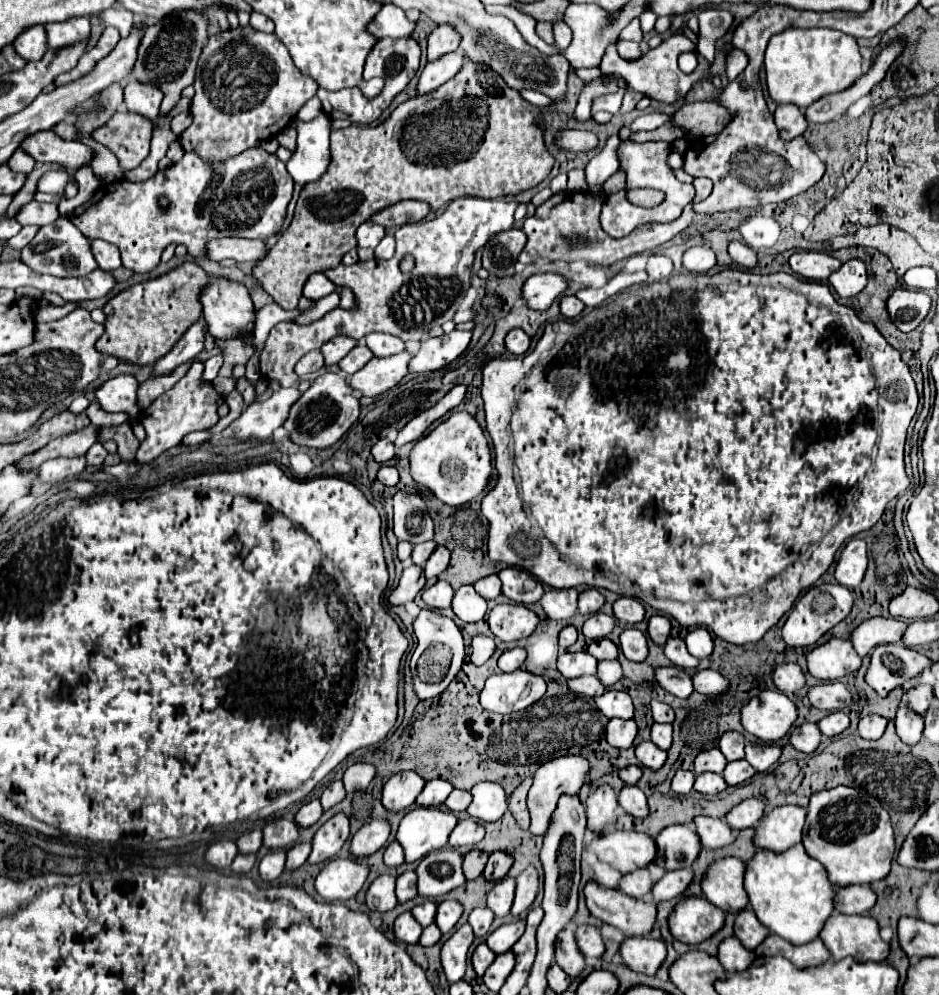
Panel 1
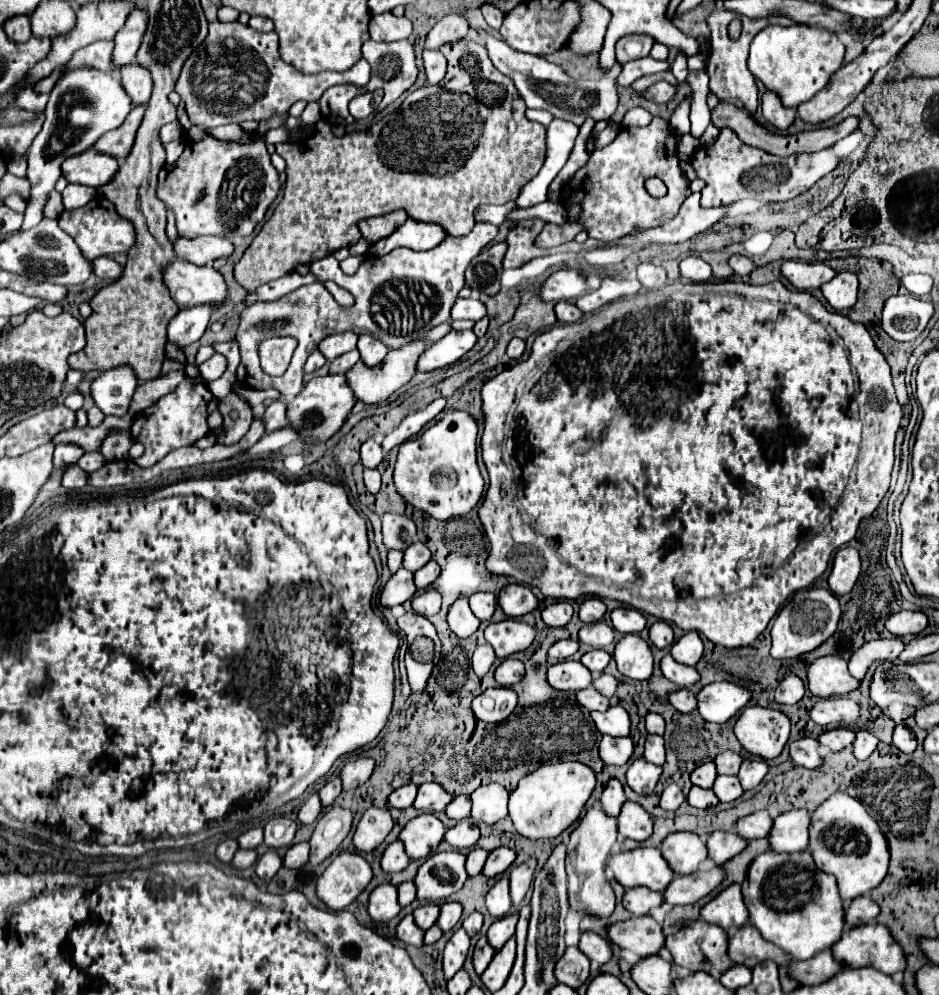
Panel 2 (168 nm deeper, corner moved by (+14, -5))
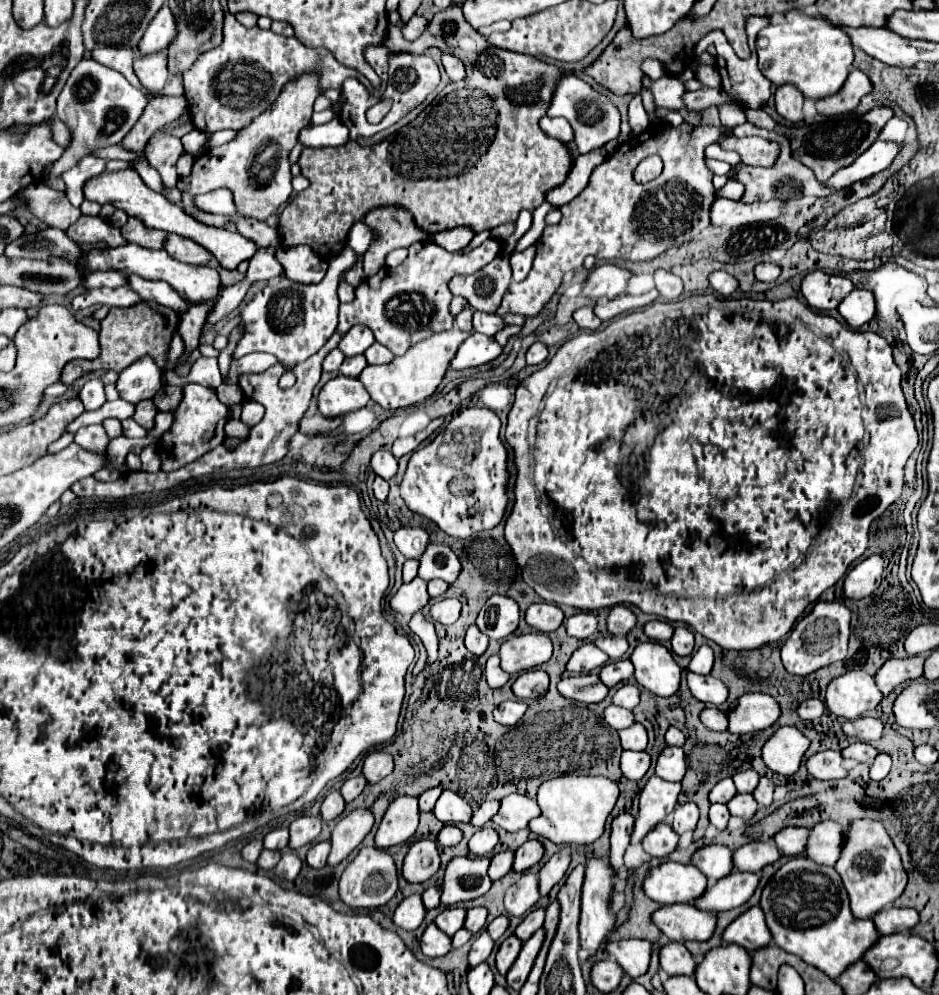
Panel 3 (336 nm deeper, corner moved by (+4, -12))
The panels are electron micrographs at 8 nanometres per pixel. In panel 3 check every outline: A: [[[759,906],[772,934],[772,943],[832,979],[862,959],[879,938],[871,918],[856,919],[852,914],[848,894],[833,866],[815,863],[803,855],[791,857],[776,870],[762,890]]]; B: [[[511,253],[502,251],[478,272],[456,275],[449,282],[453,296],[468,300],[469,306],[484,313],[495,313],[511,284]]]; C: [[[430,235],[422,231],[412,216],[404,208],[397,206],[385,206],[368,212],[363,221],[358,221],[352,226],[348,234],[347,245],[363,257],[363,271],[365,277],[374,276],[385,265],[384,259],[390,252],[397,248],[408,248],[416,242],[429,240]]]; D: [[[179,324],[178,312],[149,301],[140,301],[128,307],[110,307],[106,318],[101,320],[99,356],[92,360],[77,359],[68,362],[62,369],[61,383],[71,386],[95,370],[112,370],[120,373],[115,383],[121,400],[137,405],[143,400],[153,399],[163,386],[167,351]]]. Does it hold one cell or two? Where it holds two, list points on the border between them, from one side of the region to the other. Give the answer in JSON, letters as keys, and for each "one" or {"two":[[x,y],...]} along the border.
{"A":"one","B":"one","C":{"two":[[364,220],[373,238],[367,250],[361,255]]},"D":{"two":[[119,372],[136,359],[145,355],[148,355],[163,372]]}}

